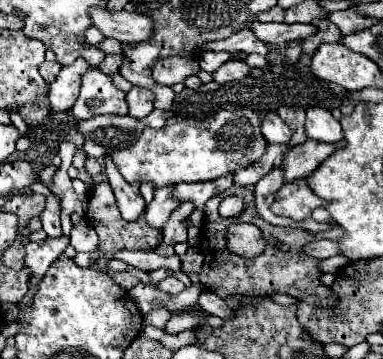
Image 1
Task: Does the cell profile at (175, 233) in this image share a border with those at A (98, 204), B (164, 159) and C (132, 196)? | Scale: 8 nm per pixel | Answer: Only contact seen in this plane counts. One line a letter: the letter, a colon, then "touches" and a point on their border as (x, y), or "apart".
A: touches (161, 241)
B: apart
C: apart

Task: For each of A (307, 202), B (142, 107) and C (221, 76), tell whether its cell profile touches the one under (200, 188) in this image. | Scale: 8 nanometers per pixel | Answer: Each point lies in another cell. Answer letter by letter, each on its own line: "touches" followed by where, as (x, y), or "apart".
A: apart
B: apart
C: apart

